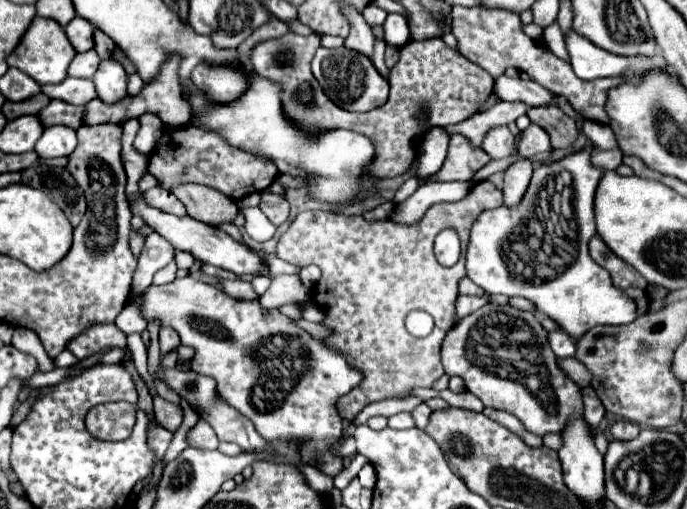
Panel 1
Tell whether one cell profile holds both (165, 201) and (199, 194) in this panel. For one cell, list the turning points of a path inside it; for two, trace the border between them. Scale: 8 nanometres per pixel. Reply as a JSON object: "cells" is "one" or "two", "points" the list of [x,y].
{"cells":"two","points":[[170,190],[185,206],[186,216]]}

